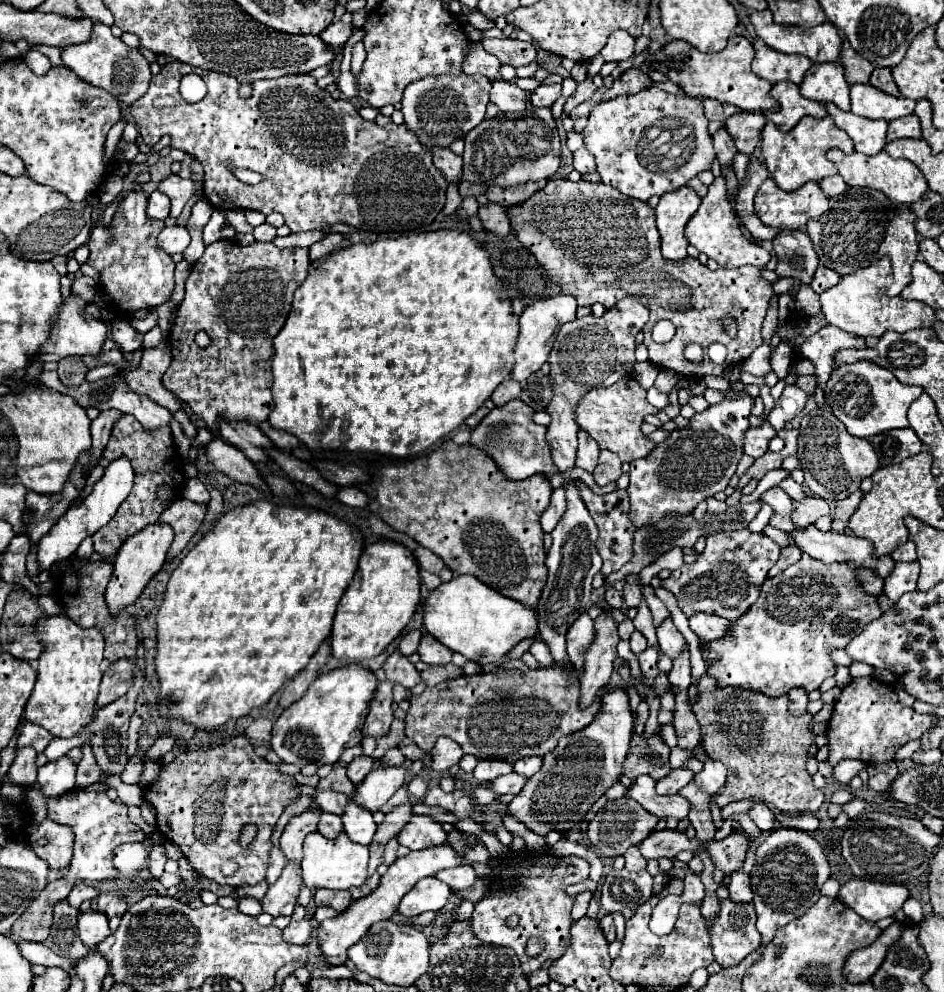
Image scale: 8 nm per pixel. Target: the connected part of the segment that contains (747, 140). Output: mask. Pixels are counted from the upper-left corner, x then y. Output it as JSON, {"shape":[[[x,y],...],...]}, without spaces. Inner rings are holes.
{"shape":[[[738,112],[726,120],[726,130],[734,138],[738,152],[752,154],[760,142],[760,130],[764,124],[764,112]]]}

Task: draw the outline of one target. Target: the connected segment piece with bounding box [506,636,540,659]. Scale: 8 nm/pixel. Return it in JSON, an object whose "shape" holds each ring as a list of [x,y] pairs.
{"shape":[[[539,636],[522,640],[512,650],[510,650],[506,656],[512,659],[521,659],[523,654],[529,650],[530,646],[538,640],[540,640]]]}

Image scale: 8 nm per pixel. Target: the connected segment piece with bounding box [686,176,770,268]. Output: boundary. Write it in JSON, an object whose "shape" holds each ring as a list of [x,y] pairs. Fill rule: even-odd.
{"shape":[[[722,176],[714,178],[714,182],[708,186],[708,194],[702,198],[698,212],[686,224],[686,238],[698,252],[706,254],[708,258],[714,258],[718,262],[718,266],[722,266],[722,268],[738,268],[738,266],[746,266],[746,264],[762,268],[770,260],[770,254],[762,246],[752,244],[742,234],[740,222],[730,206],[730,200],[726,194],[726,182]]]}

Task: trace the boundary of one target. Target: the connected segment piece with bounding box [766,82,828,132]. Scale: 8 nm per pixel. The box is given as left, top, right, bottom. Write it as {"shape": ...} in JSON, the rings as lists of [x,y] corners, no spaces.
{"shape":[[[778,82],[776,86],[772,86],[770,94],[778,100],[780,110],[778,112],[766,112],[766,118],[772,120],[782,132],[792,130],[798,124],[798,120],[804,116],[814,116],[814,118],[826,118],[828,116],[826,108],[822,104],[802,98],[796,84]]]}

